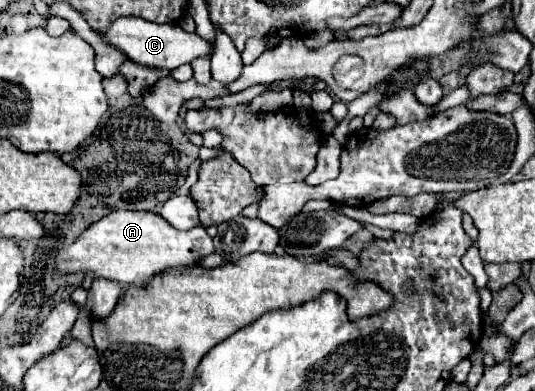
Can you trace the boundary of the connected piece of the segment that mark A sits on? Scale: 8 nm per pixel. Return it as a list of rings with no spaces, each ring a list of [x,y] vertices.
[[[148,210],[112,212],[92,224],[70,246],[58,250],[56,266],[62,272],[90,272],[124,284],[142,284],[170,266],[196,266],[204,256],[214,252],[212,238],[204,226],[194,230],[176,230],[160,214]]]

